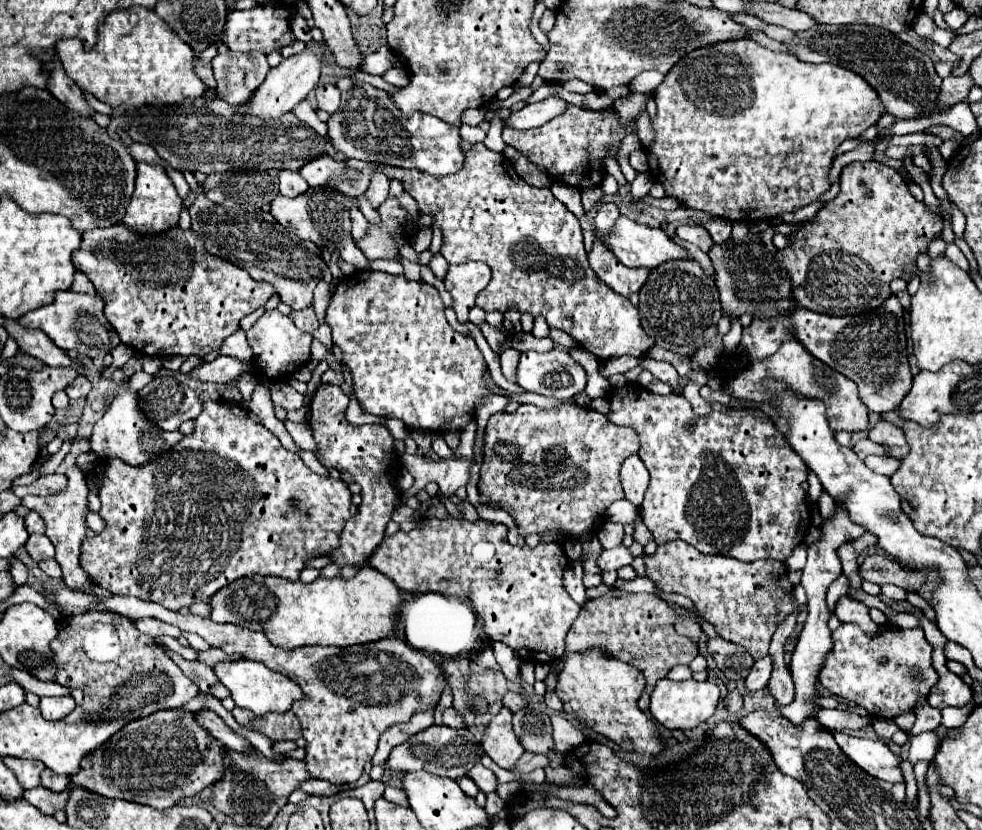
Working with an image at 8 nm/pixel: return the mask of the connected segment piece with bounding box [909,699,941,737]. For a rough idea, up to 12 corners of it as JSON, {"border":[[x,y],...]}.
{"border":[[925,699],[917,701],[913,711],[915,725],[911,737],[929,731],[941,723],[939,711],[931,709]]}

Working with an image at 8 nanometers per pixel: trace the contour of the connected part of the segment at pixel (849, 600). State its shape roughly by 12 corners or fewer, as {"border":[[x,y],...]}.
{"border":[[851,595],[835,603],[841,623],[859,625],[865,635],[879,635],[869,609]]}

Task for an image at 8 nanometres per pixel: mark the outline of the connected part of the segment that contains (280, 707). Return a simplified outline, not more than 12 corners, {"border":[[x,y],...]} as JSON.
{"border":[[257,661],[215,665],[237,707],[285,713],[299,685]]}

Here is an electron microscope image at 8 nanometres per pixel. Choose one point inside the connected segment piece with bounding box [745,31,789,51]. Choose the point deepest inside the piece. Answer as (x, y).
(759, 37)

